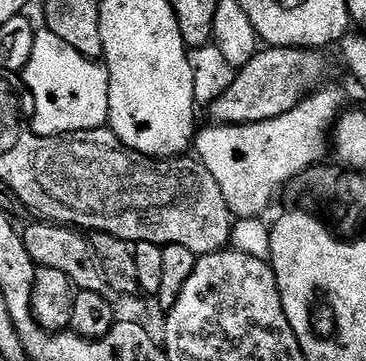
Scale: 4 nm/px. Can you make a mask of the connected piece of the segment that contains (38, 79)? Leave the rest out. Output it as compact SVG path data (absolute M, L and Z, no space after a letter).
M46 30L35 33L33 54L26 68L21 73L21 80L27 83L31 96L35 99L35 117L29 120L29 127L38 136L66 137L68 132L88 132L94 128L102 128L108 123L109 114L109 74L99 60L91 60L85 54L73 50L69 42L61 42L57 34Z

